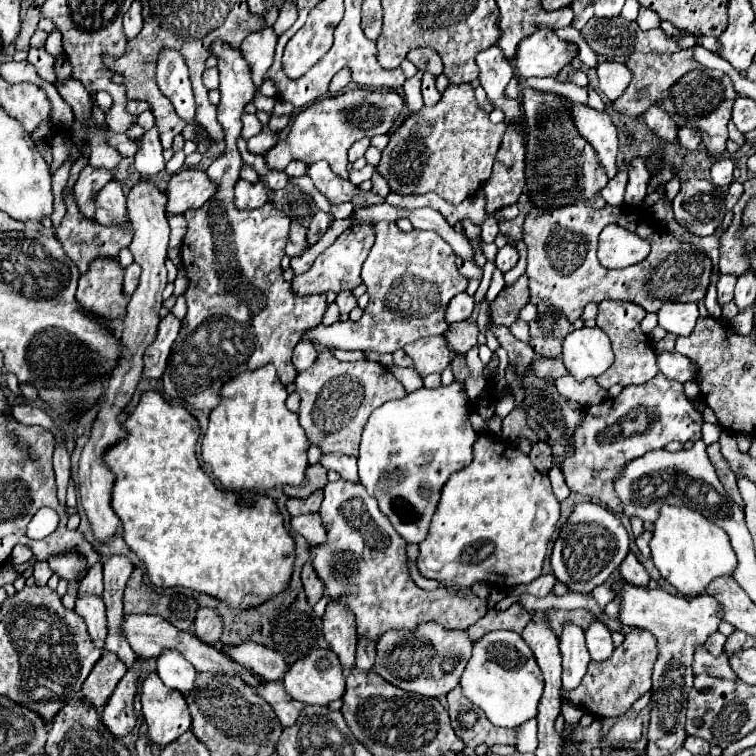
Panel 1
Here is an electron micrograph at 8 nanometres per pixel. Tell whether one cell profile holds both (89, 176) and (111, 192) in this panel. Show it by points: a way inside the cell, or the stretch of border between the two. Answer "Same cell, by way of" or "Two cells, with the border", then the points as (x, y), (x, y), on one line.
Two cells, with the border (93, 218), (93, 198), (96, 197), (96, 193), (106, 183), (113, 181)

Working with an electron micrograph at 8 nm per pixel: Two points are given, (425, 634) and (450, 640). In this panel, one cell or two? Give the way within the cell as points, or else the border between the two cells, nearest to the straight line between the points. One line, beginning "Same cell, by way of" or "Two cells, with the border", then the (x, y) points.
Same cell, by way of (437, 640)

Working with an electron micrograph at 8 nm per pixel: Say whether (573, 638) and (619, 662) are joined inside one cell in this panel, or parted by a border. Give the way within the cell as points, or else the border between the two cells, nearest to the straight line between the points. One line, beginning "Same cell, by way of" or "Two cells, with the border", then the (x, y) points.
Two cells, with the border (561, 688), (572, 690), (575, 689), (578, 685), (580, 685), (582, 679), (584, 678), (584, 675), (586, 674), (588, 665), (590, 664), (591, 660)

